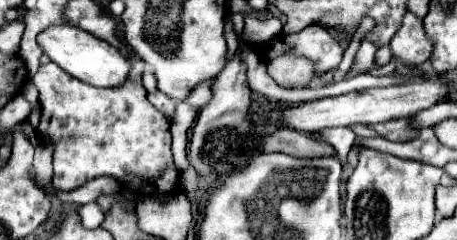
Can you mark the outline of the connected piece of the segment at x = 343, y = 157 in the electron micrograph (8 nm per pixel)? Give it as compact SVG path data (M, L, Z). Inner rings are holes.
M349 127L326 128L320 131L321 139L334 147L342 165L347 162L347 156L356 139L355 133Z

